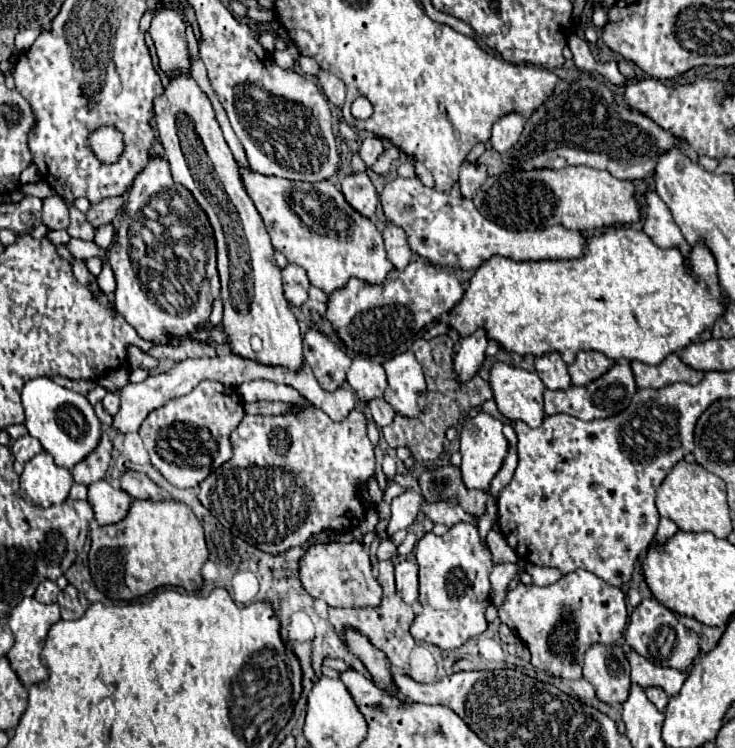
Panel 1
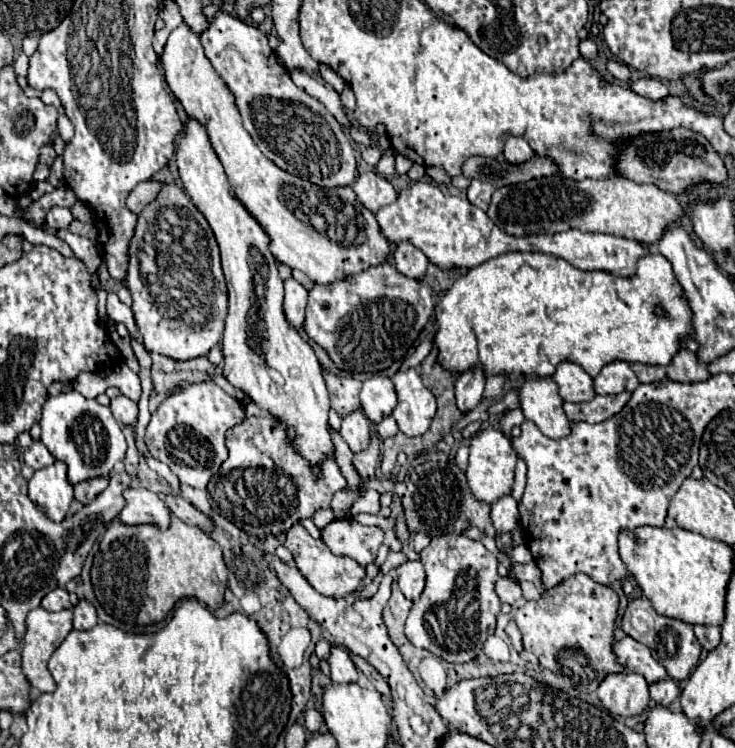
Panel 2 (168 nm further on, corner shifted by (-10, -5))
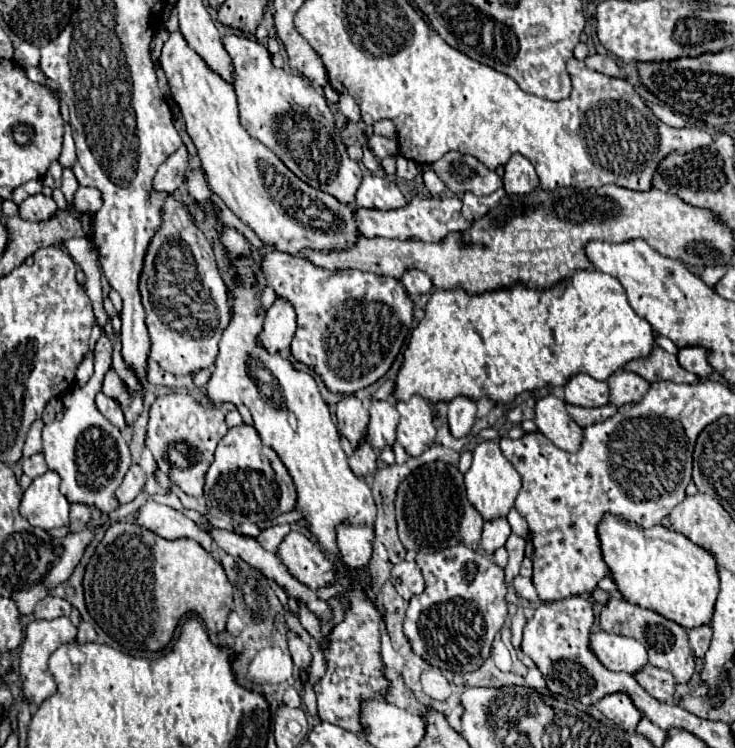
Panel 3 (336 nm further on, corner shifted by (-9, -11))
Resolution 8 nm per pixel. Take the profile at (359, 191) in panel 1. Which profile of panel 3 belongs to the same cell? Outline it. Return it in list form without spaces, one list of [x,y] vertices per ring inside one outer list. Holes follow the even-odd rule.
[[[367,175],[367,177],[363,177],[363,183],[357,191],[355,205],[389,211],[389,209],[405,207],[407,201],[393,181],[389,181],[385,177],[377,177],[377,175]]]

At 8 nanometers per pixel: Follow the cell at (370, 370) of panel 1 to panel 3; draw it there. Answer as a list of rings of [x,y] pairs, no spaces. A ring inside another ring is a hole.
[[[371,401],[369,413],[371,413],[371,421],[367,429],[369,443],[379,451],[391,449],[395,443],[395,429],[399,419],[395,405],[389,401]]]

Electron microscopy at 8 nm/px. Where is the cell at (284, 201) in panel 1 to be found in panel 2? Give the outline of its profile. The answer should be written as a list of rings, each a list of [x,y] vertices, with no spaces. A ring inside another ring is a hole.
[[[186,23],[170,33],[160,59],[170,91],[182,103],[188,117],[198,119],[208,129],[212,147],[226,169],[236,197],[270,235],[270,251],[280,263],[300,269],[318,285],[330,285],[388,261],[390,243],[382,237],[374,213],[358,201],[350,187],[324,189],[312,185],[278,169],[262,155],[242,125],[232,93],[204,55],[200,37]],[[312,221],[326,221],[328,229],[320,231]]]

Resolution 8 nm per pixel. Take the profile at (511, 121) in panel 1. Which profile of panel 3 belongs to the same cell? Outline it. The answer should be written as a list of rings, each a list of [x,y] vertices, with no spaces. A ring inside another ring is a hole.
[[[515,153],[509,163],[505,165],[503,175],[503,189],[509,195],[529,195],[529,191],[535,191],[539,185],[539,177],[531,165],[529,159]]]

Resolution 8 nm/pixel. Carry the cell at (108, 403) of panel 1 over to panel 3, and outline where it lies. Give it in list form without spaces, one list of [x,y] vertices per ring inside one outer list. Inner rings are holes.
[[[99,393],[99,395],[95,397],[95,405],[97,405],[97,409],[99,409],[99,411],[101,411],[115,427],[125,429],[125,417],[123,417],[123,411],[121,411],[121,407],[119,407],[111,397]]]

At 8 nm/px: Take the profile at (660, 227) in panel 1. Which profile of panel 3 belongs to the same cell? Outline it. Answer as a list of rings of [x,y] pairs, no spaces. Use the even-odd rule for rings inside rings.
[[[685,347],[677,353],[677,359],[685,371],[695,373],[701,381],[713,373],[711,365],[707,363],[707,351],[703,347]]]

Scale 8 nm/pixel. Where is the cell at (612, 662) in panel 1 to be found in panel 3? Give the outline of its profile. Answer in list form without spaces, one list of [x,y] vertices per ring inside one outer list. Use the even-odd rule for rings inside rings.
[[[615,693],[615,695],[603,697],[599,701],[599,711],[607,719],[611,719],[615,725],[619,725],[623,731],[627,731],[631,727],[637,727],[639,719],[641,719],[641,711],[623,693]]]

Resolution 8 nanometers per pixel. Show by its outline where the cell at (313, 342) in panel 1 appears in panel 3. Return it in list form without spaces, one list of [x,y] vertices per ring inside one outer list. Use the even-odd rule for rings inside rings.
[[[345,395],[335,407],[335,415],[337,415],[337,421],[339,421],[337,423],[339,433],[349,439],[353,449],[357,449],[361,439],[367,439],[365,437],[365,427],[369,423],[367,407],[357,397]]]

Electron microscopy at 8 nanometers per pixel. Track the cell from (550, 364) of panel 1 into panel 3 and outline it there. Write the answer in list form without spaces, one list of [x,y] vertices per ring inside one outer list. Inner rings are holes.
[[[575,375],[565,385],[565,401],[581,407],[601,407],[609,403],[607,381],[597,381],[591,375]]]

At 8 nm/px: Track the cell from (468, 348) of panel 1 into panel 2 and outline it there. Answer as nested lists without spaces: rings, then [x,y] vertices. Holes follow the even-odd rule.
[[[480,363],[456,377],[456,403],[464,413],[472,411],[482,401],[484,385],[486,385],[486,375]]]

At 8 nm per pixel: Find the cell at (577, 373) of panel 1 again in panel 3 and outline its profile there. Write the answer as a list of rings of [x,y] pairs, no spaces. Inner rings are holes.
[[[615,371],[609,379],[609,391],[611,391],[611,405],[627,405],[627,403],[637,403],[643,399],[645,391],[649,391],[649,383],[641,379],[641,375],[631,373],[631,371]]]

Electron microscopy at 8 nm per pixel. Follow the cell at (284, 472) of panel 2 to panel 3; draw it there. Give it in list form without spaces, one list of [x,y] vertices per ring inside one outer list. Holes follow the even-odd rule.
[[[237,425],[233,429],[229,429],[227,435],[217,445],[213,463],[205,475],[205,501],[207,501],[209,511],[215,515],[229,515],[237,523],[255,523],[255,521],[273,519],[281,513],[295,509],[297,493],[295,493],[293,479],[289,477],[285,465],[279,461],[277,453],[271,447],[261,443],[255,427]]]

